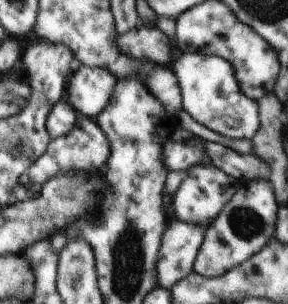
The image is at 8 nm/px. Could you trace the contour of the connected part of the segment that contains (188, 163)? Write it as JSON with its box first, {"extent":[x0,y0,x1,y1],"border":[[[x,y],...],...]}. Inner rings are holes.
{"extent":[162,136,206,172],"border":[[[196,136],[189,140],[165,140],[162,155],[167,172],[185,172],[203,163],[206,147],[204,140]]]}

